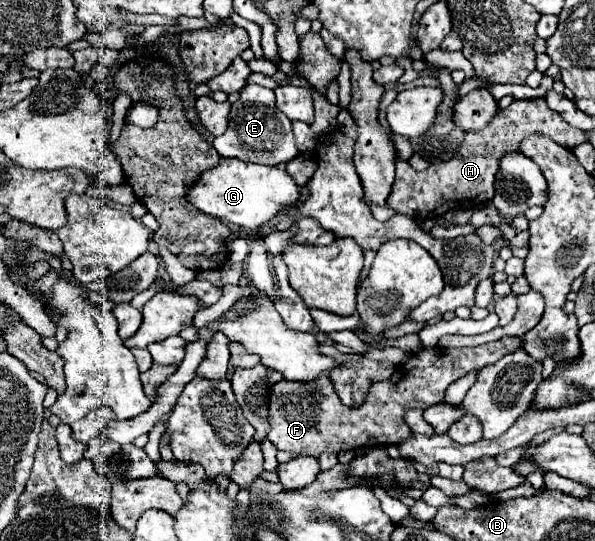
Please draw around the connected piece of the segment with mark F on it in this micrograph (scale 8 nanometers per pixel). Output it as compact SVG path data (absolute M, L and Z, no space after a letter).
M503 337L499 341L479 347L463 347L451 351L447 351L445 347L421 349L413 353L405 365L399 365L389 381L373 385L367 401L361 407L345 407L337 397L329 377L319 377L319 381L313 381L311 385L279 381L277 385L273 385L269 397L271 431L267 439L279 451L311 457L317 457L319 453L351 451L357 447L403 443L413 433L403 419L409 409L425 411L427 407L441 403L447 387L459 377L473 369L483 369L485 365L495 363L503 355L515 351L519 345L519 337Z

